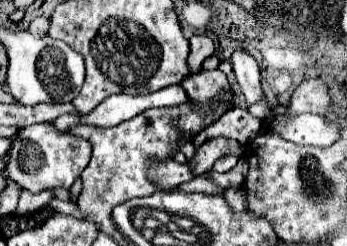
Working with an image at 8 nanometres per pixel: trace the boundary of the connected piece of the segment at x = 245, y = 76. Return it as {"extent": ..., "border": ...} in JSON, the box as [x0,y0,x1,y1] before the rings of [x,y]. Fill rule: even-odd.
{"extent":[232,49,262,105],"border":[[[236,49],[232,53],[232,67],[248,105],[256,103],[262,97],[262,87],[260,87],[260,69],[254,57],[244,49]]]}

